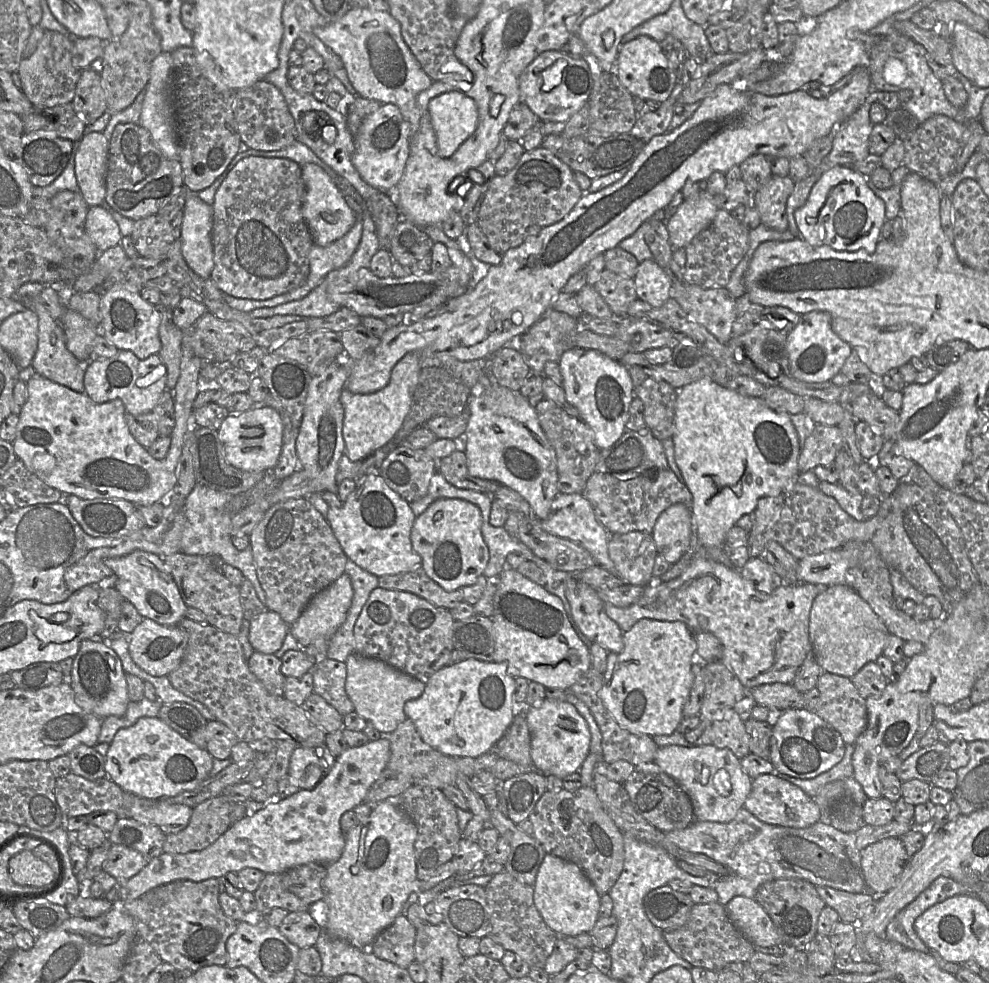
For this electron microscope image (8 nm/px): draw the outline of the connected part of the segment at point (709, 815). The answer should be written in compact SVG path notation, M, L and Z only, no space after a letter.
M669 745L659 747L654 762L673 777L688 793L695 821L728 823L734 819L751 792L752 779L743 771L740 760L727 748Z

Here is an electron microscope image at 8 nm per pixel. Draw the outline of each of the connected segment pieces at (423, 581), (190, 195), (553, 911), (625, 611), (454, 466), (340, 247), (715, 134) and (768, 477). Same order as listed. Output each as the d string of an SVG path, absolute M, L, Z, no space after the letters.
M423 568L378 577L378 586L413 593L435 606L452 609L464 601L462 589L446 591L427 576Z
M188 191L183 211L180 239L183 257L197 275L209 279L214 268L213 208L201 200L198 192Z
M546 853L533 890L536 908L557 935L576 936L589 933L599 918L600 895L584 872L573 862Z
M695 556L678 578L662 583L651 580L636 602L624 608L605 603L605 612L623 632L627 632L641 619L655 619L684 622L693 634L714 634L723 645L723 654L719 661L737 676L747 691L750 691L764 684L791 684L800 665L808 656L812 656L809 613L815 597L826 588L825 585L797 583L778 585L772 593L765 594L744 580L740 570L730 569L704 556Z
M457 449L449 456L437 461L437 471L453 486L493 494L499 484L492 480L473 477L469 474L465 451Z
M359 216L354 226L341 238L326 247L313 245L309 252L310 272L301 286L267 300L249 300L225 295L227 304L236 310L250 313L254 309L272 308L306 297L333 270L346 265L356 251L363 230L362 218Z
M865 65L853 70L853 76L847 85L824 98L812 97L803 89L778 95L764 95L747 89L744 79L719 85L701 101L698 109L682 125L653 136L646 142L644 149L622 179L597 192L585 192L561 220L545 226L518 247L509 249L503 254L500 264L485 266L485 269L480 271L480 281L464 294L450 299L438 314L419 322L387 328L380 337L379 345L360 359L355 360L344 354L340 363L348 371L345 387L356 394L381 390L389 383L396 363L411 351L420 352L422 369L441 367L451 358L471 361L493 356L501 348L521 337L552 307L552 301L573 274L584 269L597 255L618 246L656 211L665 209L674 194L681 191L687 181L706 181L713 172L726 173L731 167L739 166L746 158L757 153L788 159L803 155L817 139L835 131L838 124L854 114L871 90L872 82Z
M707 378L678 390L675 431L671 439L675 462L692 495L690 510L701 547L722 547L728 531L743 515L754 512L760 498L781 495L797 483L800 446L790 416L772 410L761 398L743 396Z

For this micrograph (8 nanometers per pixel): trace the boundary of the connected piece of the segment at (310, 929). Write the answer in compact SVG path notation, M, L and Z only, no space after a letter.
M291 912L278 927L280 933L299 949L314 947L322 927L304 912Z

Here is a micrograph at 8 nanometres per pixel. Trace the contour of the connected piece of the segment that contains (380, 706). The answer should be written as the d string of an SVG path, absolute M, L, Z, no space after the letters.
M357 652L346 659L345 690L354 705L354 711L381 733L392 733L406 720L404 704L419 698L425 691L426 684L387 663L370 658Z

